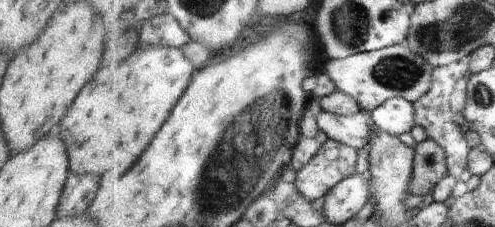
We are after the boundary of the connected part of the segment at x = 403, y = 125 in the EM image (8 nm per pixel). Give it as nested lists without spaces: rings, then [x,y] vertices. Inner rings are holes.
[[[403,97],[392,98],[372,112],[377,128],[393,136],[411,132],[418,124],[414,103]]]

